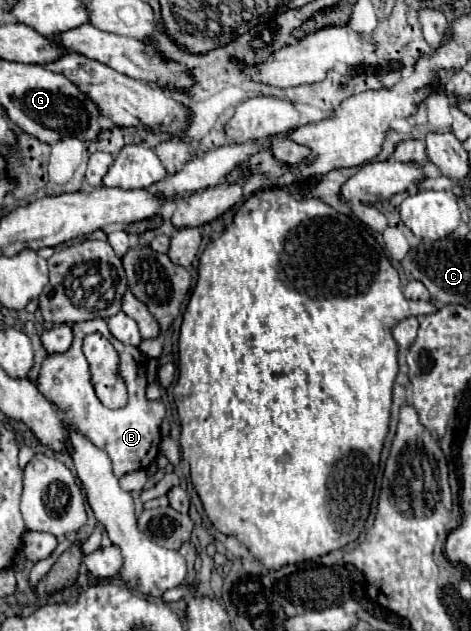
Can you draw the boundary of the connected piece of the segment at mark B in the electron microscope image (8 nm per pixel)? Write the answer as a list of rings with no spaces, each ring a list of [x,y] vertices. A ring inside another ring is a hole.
[[[103,318],[77,322],[73,326],[73,334],[73,346],[69,352],[51,354],[49,358],[45,358],[45,362],[41,366],[37,388],[43,392],[43,396],[47,400],[51,400],[55,406],[59,406],[65,412],[67,420],[71,420],[71,424],[75,424],[75,428],[79,428],[79,432],[83,432],[93,444],[107,450],[107,454],[113,460],[117,478],[121,478],[127,472],[147,468],[159,454],[159,442],[161,442],[159,424],[165,418],[163,402],[147,402],[147,398],[145,398],[147,358],[139,352],[139,348],[127,346],[127,344],[115,340],[111,336],[111,332],[107,330],[107,321]],[[95,332],[101,333],[115,346],[119,360],[121,360],[119,368],[121,368],[121,376],[127,384],[127,390],[129,390],[129,402],[119,410],[101,406],[99,398],[95,396],[95,390],[91,388],[89,366],[87,366],[87,360],[83,354],[82,342],[86,335]],[[141,364],[143,364],[143,372],[141,372]]]

